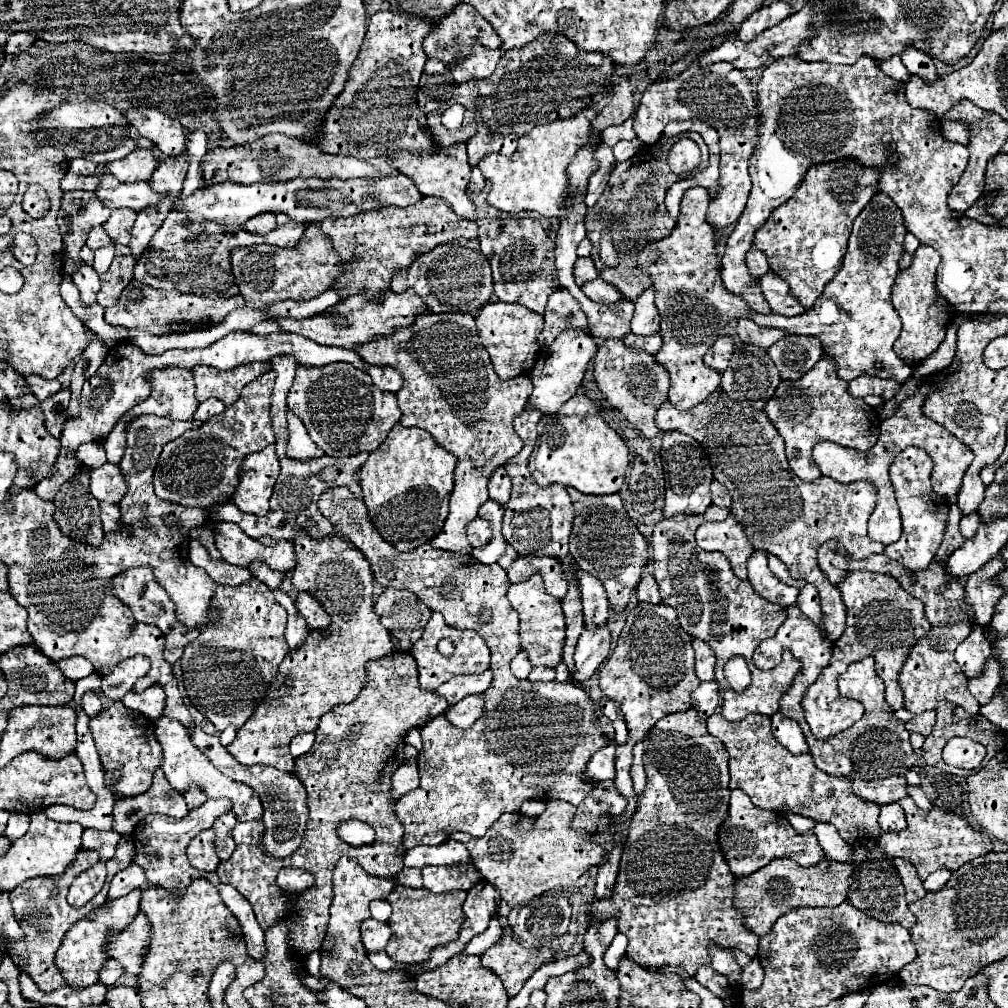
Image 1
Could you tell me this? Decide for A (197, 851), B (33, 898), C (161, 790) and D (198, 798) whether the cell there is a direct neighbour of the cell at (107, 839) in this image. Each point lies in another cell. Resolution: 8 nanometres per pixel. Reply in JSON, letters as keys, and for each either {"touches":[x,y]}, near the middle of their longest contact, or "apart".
{"A":"apart","B":{"touches":[113,856]},"C":{"touches":[117,831]},"D":"apart"}

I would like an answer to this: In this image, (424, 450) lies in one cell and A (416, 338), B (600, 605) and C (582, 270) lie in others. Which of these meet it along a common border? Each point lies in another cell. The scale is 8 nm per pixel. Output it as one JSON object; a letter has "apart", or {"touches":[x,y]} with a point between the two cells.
{"A":{"touches":[454,469]},"B":"apart","C":"apart"}

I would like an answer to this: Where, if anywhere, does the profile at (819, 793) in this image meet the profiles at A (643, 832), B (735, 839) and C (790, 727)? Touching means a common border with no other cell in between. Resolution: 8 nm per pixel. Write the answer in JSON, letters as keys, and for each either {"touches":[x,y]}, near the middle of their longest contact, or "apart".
{"A":{"touches":[725,749]},"B":{"touches":[753,802]},"C":{"touches":[781,742]}}

